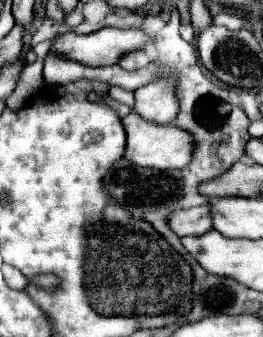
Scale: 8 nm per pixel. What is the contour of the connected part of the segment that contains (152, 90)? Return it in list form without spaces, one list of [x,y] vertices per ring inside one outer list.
[[[161,78],[137,88],[133,112],[155,124],[169,124],[177,112],[177,100],[173,92],[175,84],[175,78]]]

